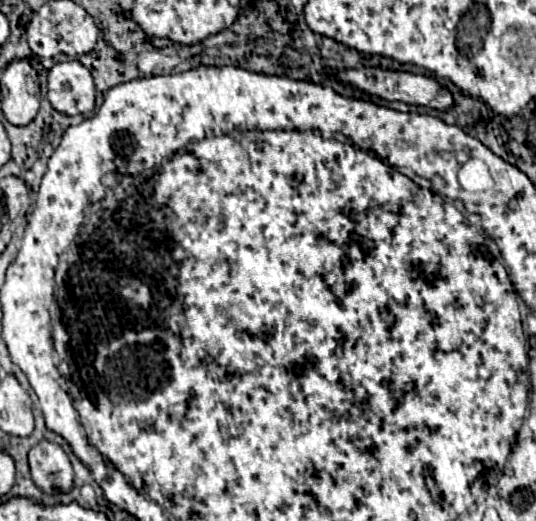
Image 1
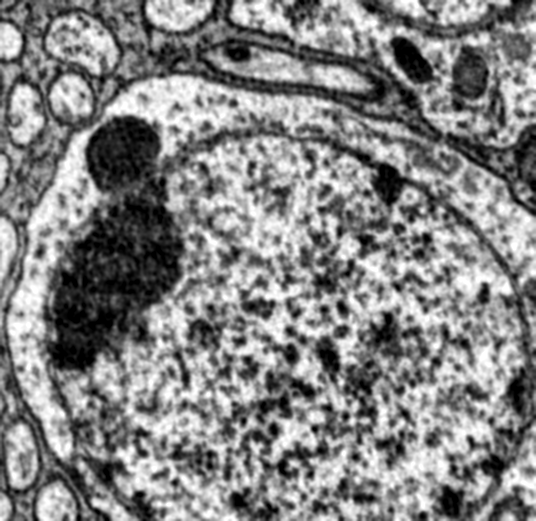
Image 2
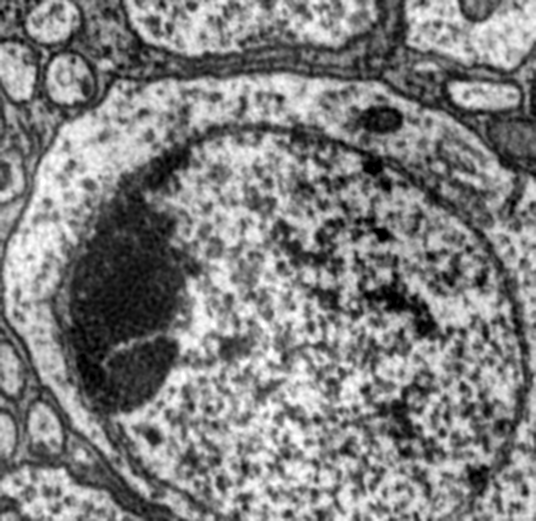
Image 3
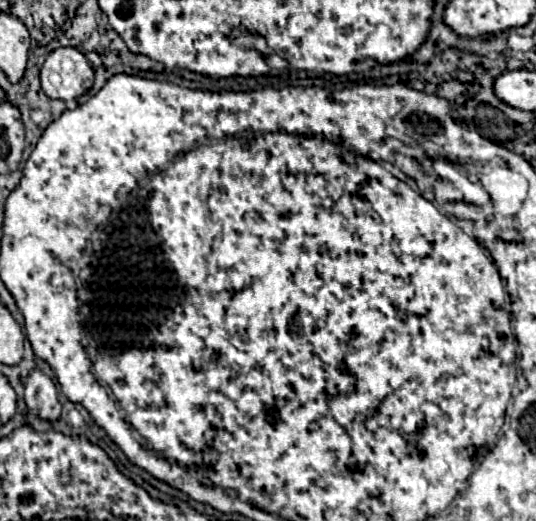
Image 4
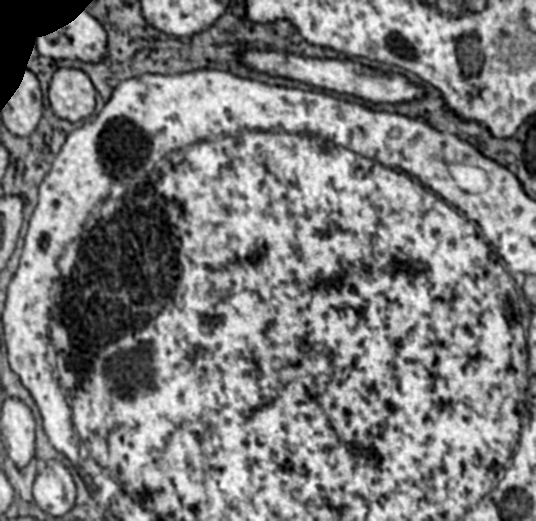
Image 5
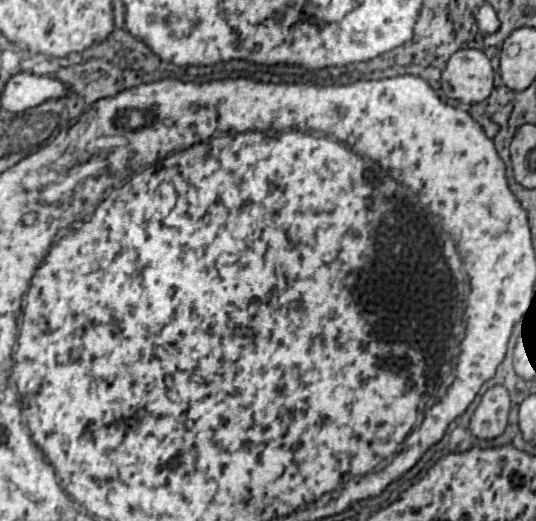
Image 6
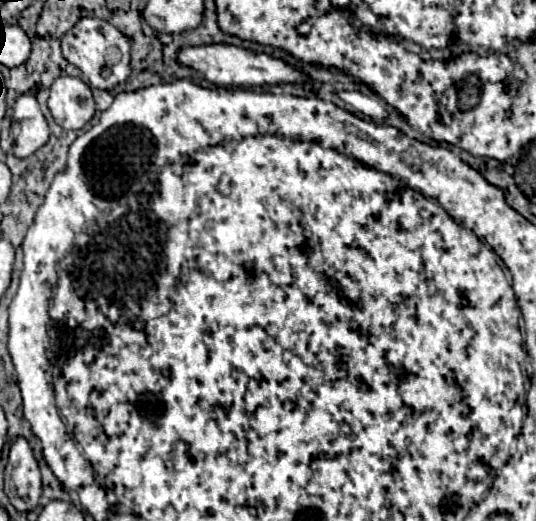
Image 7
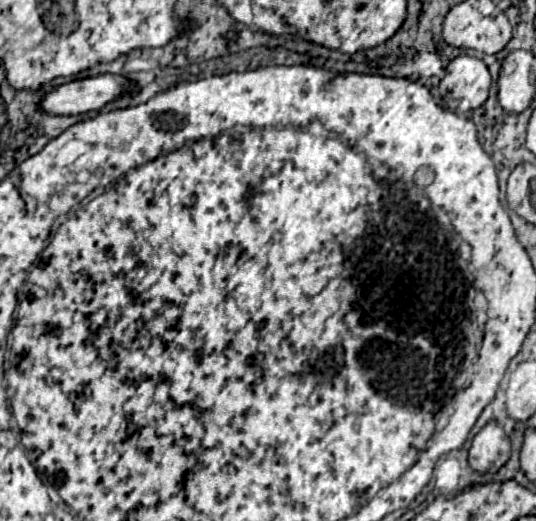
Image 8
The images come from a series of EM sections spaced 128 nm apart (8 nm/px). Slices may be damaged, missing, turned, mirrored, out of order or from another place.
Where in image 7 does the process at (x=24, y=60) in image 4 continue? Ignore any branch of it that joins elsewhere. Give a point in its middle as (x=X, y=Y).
(x=30, y=131)

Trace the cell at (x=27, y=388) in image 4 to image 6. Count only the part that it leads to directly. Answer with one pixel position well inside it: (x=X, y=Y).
(x=489, y=421)

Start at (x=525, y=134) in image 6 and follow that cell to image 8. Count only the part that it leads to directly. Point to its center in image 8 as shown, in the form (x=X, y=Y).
(x=529, y=195)

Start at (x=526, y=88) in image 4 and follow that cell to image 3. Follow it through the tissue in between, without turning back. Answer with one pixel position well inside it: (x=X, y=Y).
(x=470, y=96)

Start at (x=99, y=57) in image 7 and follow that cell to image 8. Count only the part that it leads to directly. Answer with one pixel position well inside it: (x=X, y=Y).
(x=475, y=24)

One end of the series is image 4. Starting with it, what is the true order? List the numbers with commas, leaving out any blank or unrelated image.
4, 6, 3, 8, 1, 5, 2, 7

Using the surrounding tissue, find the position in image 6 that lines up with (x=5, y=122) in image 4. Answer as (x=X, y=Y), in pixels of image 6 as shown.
(x=530, y=122)

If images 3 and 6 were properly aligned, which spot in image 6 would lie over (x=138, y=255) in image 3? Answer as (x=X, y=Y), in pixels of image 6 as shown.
(x=397, y=255)

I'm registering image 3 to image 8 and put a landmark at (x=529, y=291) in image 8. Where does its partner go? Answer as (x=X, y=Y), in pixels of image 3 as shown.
(x=6, y=291)

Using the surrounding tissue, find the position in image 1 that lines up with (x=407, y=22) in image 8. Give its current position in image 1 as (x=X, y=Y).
(x=128, y=22)

